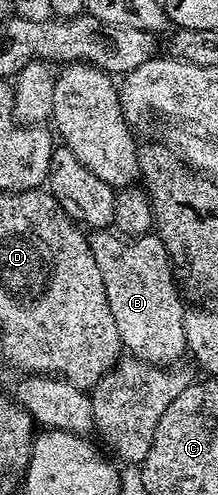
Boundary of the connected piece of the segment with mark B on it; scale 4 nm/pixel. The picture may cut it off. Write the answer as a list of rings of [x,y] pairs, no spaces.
[[[107,231],[92,232],[89,240],[97,267],[101,267],[109,311],[113,311],[124,350],[134,360],[156,367],[171,367],[182,353],[188,352],[187,317],[165,243],[157,235],[124,239]]]

